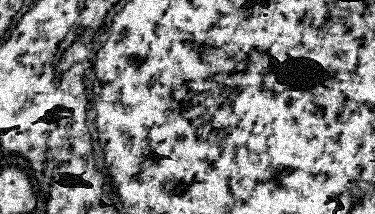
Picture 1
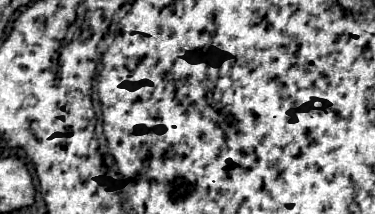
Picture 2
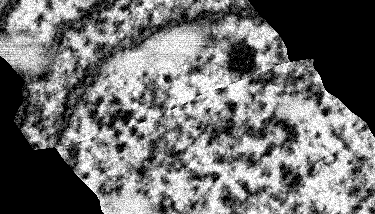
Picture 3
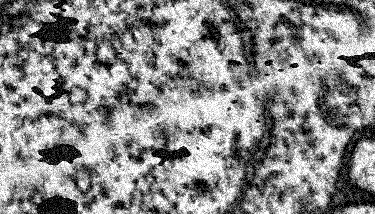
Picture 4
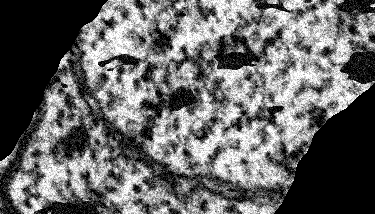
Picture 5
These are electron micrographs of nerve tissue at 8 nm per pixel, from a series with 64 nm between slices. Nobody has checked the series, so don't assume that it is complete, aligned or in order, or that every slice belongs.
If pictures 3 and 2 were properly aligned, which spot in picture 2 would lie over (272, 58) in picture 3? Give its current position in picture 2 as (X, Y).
(196, 213)

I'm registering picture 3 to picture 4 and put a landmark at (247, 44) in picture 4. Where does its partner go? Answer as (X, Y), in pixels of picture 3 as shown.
(86, 92)

